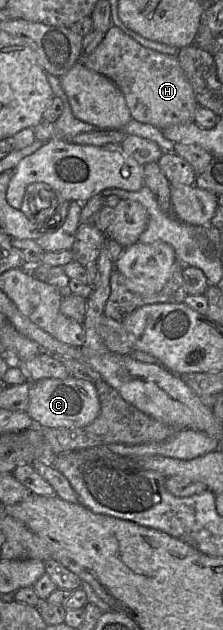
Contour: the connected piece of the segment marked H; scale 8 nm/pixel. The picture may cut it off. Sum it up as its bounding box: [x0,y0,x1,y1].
[78,25,199,129]

